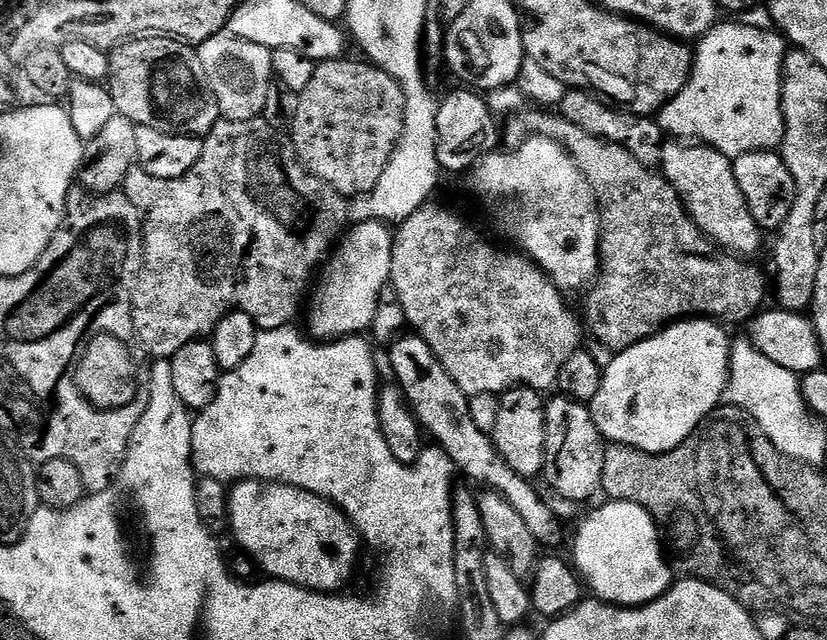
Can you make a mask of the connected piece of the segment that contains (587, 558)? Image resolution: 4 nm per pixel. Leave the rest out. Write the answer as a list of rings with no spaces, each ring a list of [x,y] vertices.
[[[621,500],[604,502],[597,512],[588,512],[575,527],[570,560],[595,599],[605,604],[638,608],[656,600],[672,587],[673,569],[666,556],[664,561],[660,553],[661,533],[656,521],[642,510],[642,506]]]

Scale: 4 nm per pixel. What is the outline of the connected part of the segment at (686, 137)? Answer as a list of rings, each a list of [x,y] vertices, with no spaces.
[[[717,23],[694,48],[692,73],[682,90],[658,113],[658,123],[669,137],[684,142],[699,142],[715,148],[723,156],[735,158],[747,152],[779,149],[784,137],[784,115],[780,99],[784,85],[786,41],[779,31],[763,32],[748,24]]]

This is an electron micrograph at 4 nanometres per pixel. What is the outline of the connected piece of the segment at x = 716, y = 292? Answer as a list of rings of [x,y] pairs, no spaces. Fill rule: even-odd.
[[[524,110],[507,121],[509,134],[516,136],[515,138],[535,134],[564,145],[596,191],[600,217],[600,271],[587,293],[586,328],[596,335],[596,340],[602,347],[612,348],[613,353],[622,352],[625,348],[664,331],[667,325],[685,318],[724,316],[725,325],[744,326],[765,307],[764,276],[752,265],[755,263],[744,262],[741,263],[744,264],[741,268],[728,268],[723,255],[712,256],[712,241],[692,221],[676,187],[665,180],[659,171],[642,166],[642,162],[638,162],[638,158],[634,158],[634,154],[630,154],[630,150],[626,150],[622,144],[612,144],[609,140],[585,132],[559,115],[547,116],[549,113],[544,110],[530,111]],[[683,256],[688,260],[700,260],[700,272],[684,272]]]

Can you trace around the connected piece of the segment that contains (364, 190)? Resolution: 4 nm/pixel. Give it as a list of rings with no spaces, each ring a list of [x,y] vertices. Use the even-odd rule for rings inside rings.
[[[341,58],[317,63],[314,78],[310,78],[310,86],[306,86],[306,90],[299,93],[297,100],[300,101],[296,104],[296,117],[292,120],[292,140],[290,136],[290,144],[296,159],[308,169],[311,175],[317,176],[322,182],[326,182],[345,198],[359,198],[365,197],[375,190],[377,182],[379,182],[383,171],[386,170],[391,160],[391,154],[396,150],[399,140],[406,134],[406,128],[408,128],[408,124],[406,124],[406,120],[408,120],[408,100],[402,94],[402,86],[398,86],[398,82],[394,78],[390,78],[390,74],[386,74],[384,69],[376,67],[371,62],[365,62],[363,59],[360,59],[361,61],[348,59]]]

